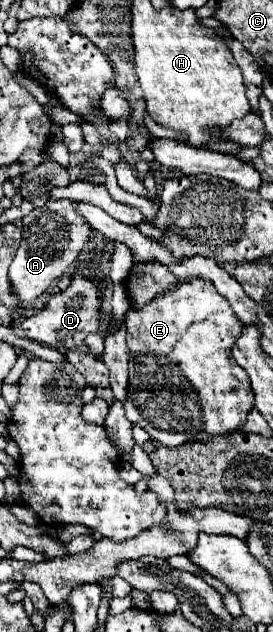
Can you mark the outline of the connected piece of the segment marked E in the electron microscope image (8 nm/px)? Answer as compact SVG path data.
M187 280L157 300L141 308L131 308L125 314L125 324L131 356L141 354L141 370L131 370L125 414L141 412L141 428L149 432L151 440L157 440L167 448L177 448L185 442L207 442L213 436L227 436L229 432L243 430L245 418L255 404L249 376L231 354L235 336L241 336L243 324L231 310L229 300L221 296L209 280Z

